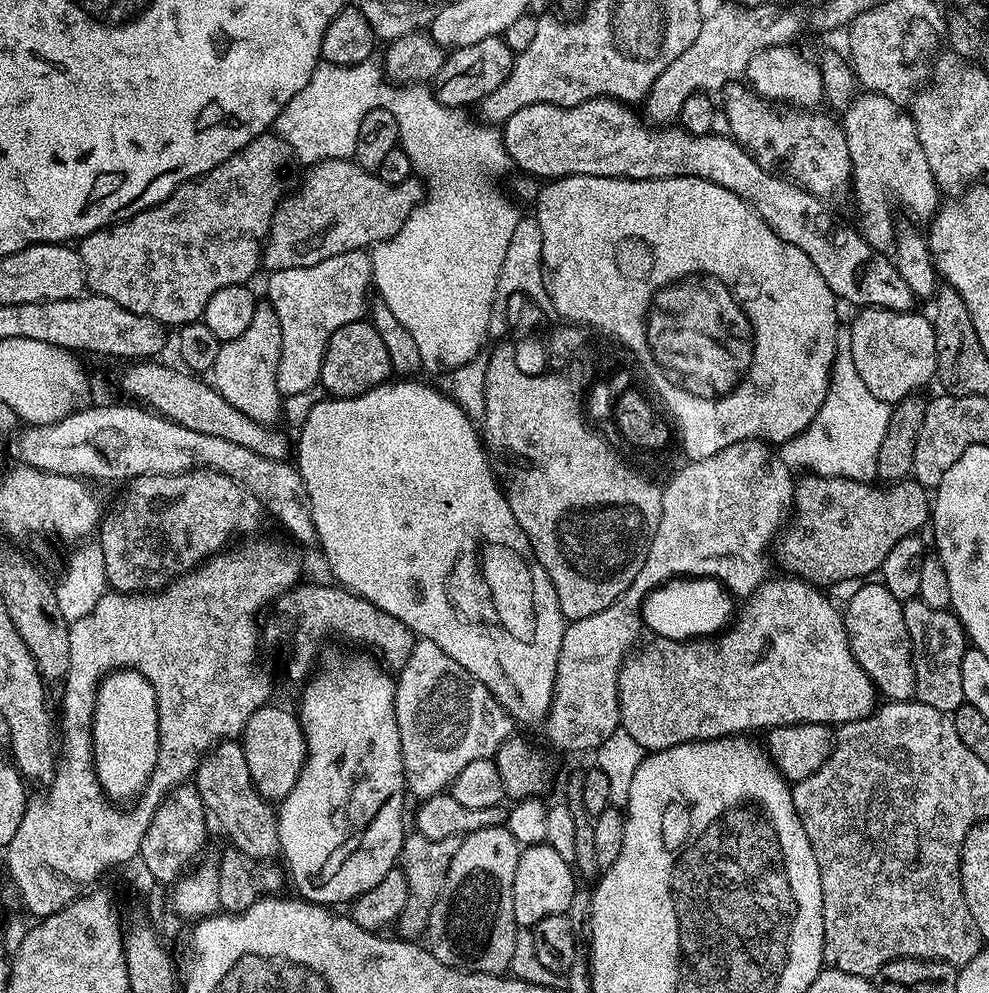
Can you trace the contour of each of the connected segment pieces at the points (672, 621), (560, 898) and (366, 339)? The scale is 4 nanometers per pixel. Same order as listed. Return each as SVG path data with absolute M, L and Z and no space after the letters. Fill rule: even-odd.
M687 577L669 580L667 583L649 592L641 608L641 621L659 639L686 642L717 635L731 623L736 610L736 605L734 606L732 598L725 588L727 587L721 581L715 580L712 577Z
M547 842L530 844L521 851L518 870L514 870L514 918L522 928L542 922L542 918L562 916L567 913L571 899L578 887L572 873L569 857L558 854Z
M361 318L334 330L330 342L326 346L326 354L322 358L320 371L321 389L325 388L327 395L332 398L345 396L361 396L371 388L377 388L393 375L390 353L382 343L382 334L374 330L367 319Z

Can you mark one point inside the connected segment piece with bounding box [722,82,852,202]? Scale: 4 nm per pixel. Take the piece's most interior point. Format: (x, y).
(809, 149)

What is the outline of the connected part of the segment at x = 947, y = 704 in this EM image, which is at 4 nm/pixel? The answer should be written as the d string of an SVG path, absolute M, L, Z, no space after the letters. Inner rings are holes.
M919 598L905 600L903 605L916 675L915 699L926 706L934 706L934 710L949 714L956 712L965 703L962 694L962 654L969 648L970 641L964 627L955 612L947 608L930 610L930 606Z

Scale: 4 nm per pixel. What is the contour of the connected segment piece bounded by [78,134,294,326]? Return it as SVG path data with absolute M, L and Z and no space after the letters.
M265 134L254 138L246 146L242 146L242 150L238 150L233 156L226 158L226 162L214 166L214 170L197 176L195 180L185 180L184 183L179 184L162 202L158 202L154 206L150 206L146 210L134 214L128 220L119 220L117 224L111 224L108 228L95 229L88 236L83 237L78 244L78 251L82 258L82 266L84 267L85 285L95 295L102 298L110 298L110 302L118 302L118 306L122 306L134 314L142 314L146 318L154 318L159 324L179 326L181 324L197 323L204 315L206 302L210 298L210 294L222 290L222 286L248 284L251 281L251 276L256 271L261 271L262 242L268 238L268 231L272 225L276 208L289 191L288 171L291 170L292 164L294 165L294 157L291 146L281 136Z

